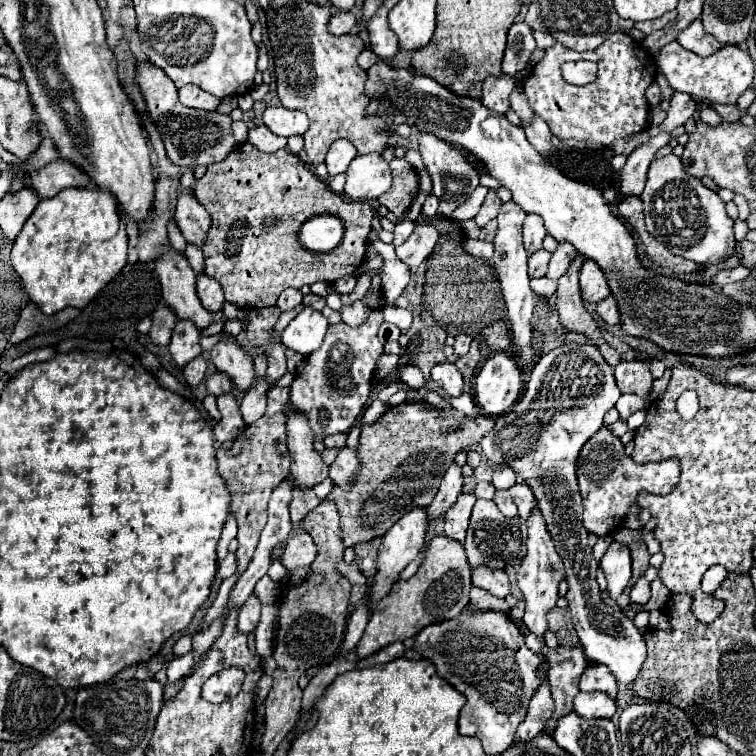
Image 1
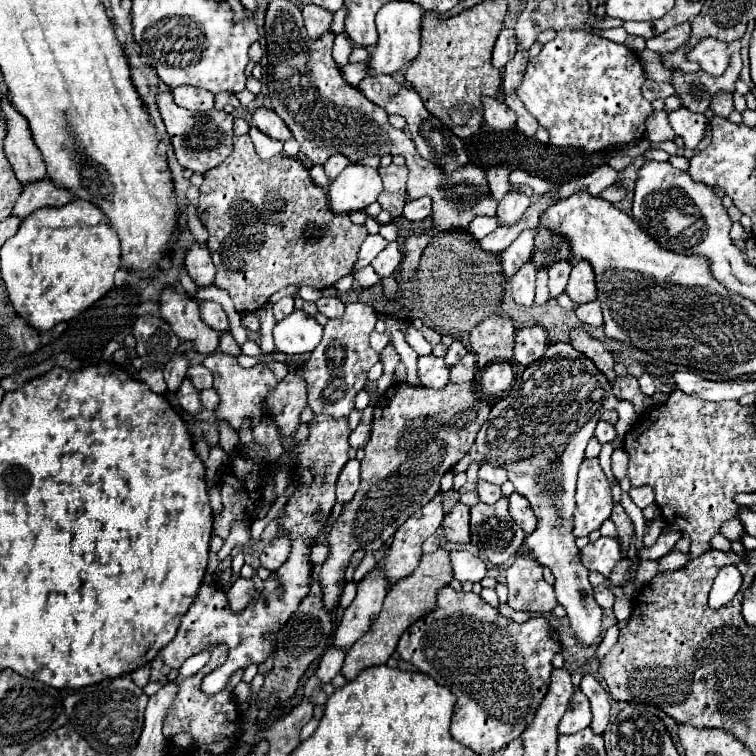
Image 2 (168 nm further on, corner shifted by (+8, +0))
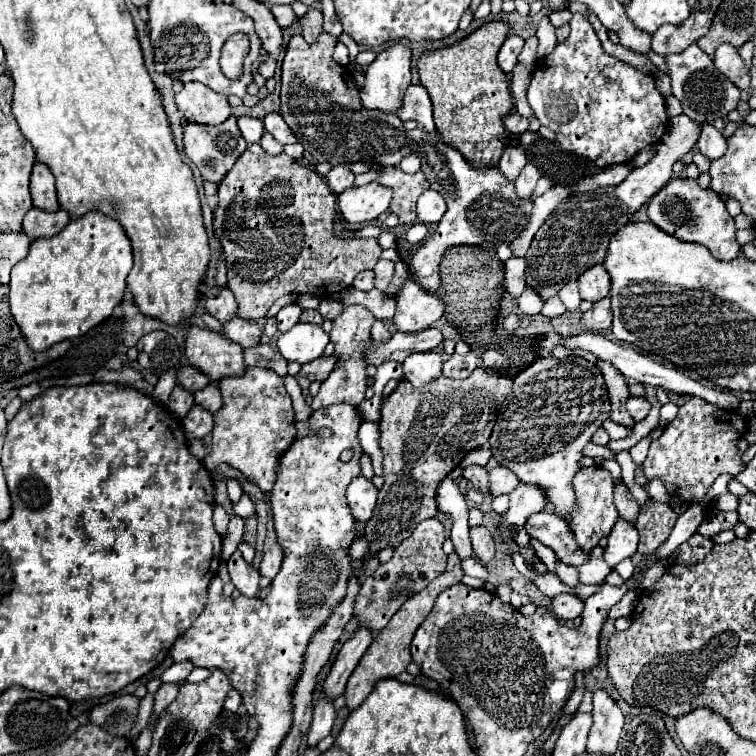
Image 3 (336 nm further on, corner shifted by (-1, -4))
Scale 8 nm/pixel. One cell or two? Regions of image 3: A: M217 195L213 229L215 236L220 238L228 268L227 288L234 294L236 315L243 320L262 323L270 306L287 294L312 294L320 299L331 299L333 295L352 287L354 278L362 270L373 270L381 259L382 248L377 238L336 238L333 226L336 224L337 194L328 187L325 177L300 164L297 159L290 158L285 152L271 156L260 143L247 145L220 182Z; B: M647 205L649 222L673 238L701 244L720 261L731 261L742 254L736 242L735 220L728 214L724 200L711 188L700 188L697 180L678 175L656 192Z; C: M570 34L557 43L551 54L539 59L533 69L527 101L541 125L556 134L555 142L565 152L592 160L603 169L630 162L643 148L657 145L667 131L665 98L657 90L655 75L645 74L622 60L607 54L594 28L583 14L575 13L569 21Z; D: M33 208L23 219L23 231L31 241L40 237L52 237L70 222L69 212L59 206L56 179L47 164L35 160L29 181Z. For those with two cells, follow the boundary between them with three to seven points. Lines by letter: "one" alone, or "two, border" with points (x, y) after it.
A: one
B: one
C: one
D: two, border (33, 206), (36, 205), (47, 211), (53, 211), (60, 207)

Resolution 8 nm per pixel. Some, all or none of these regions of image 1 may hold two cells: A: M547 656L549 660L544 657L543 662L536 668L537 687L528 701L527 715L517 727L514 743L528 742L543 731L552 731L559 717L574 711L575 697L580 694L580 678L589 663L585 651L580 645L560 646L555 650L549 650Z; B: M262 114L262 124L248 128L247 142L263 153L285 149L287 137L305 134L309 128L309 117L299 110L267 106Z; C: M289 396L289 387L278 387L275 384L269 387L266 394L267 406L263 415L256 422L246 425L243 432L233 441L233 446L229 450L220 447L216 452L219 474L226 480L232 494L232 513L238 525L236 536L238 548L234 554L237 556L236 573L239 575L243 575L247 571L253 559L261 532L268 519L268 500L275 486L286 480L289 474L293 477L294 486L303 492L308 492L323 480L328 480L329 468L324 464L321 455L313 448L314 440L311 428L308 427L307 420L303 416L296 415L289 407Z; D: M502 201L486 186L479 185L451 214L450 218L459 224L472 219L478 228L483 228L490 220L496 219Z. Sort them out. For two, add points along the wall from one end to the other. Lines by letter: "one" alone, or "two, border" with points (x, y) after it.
A: two, border (549, 660), (547, 679), (553, 701), (553, 711), (546, 722), (546, 730)
B: two, border (262, 123), (275, 133), (286, 137)
C: two, border (288, 405), (285, 413), (286, 445), (290, 473)
D: two, border (490, 189), (484, 196), (476, 214), (471, 218)

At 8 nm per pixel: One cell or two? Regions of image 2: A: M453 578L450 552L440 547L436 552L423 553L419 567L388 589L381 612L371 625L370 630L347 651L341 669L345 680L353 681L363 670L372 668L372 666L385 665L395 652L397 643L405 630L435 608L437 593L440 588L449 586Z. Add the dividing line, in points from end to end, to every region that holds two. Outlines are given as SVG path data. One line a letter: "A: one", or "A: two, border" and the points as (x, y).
A: one

